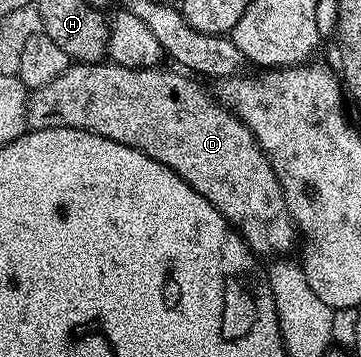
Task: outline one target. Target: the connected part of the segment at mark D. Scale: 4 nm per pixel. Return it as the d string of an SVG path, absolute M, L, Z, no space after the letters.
M105 61L70 64L56 80L52 80L46 87L35 89L29 95L26 125L30 130L76 128L144 152L144 156L164 164L176 176L183 178L193 190L200 192L208 204L215 206L226 217L255 255L289 255L286 253L296 246L296 227L286 207L286 197L278 174L252 132L211 91L209 94L201 86L201 81L174 68L162 69L158 66L124 68Z

